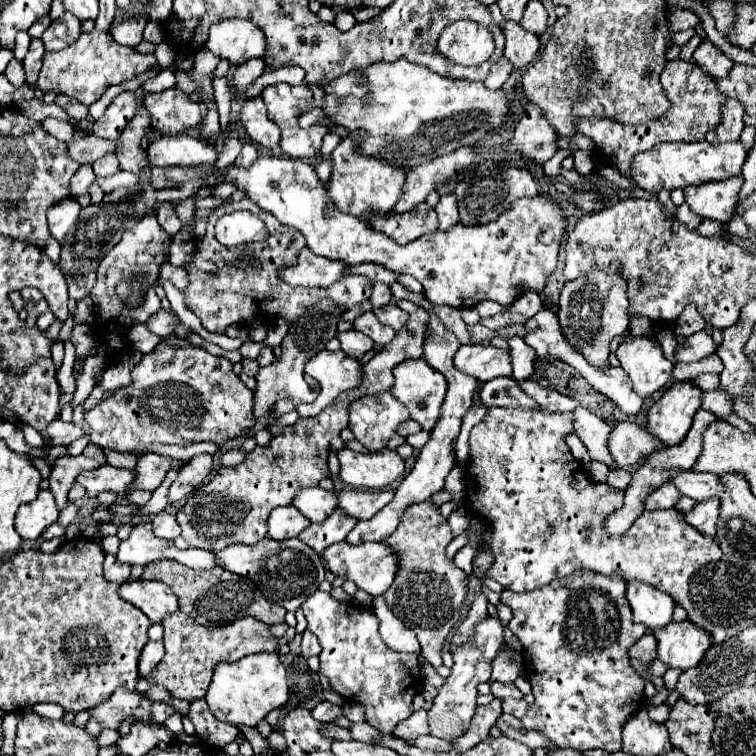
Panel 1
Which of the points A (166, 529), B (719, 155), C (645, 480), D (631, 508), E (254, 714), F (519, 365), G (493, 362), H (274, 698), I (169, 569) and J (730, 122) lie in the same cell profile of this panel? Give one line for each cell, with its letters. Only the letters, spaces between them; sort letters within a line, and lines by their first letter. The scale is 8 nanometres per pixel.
A
B
C D
E H
F
G
I
J

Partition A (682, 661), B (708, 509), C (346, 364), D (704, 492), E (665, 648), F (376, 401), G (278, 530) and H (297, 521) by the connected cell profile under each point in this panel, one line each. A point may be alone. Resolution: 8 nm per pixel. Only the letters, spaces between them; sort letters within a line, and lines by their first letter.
A E
B
C
D
F
G H

